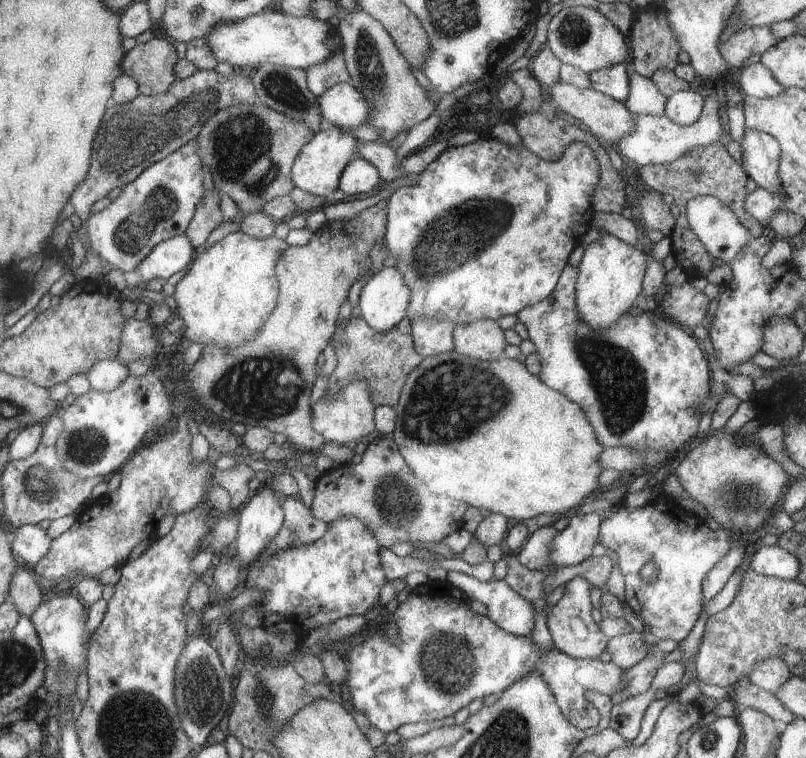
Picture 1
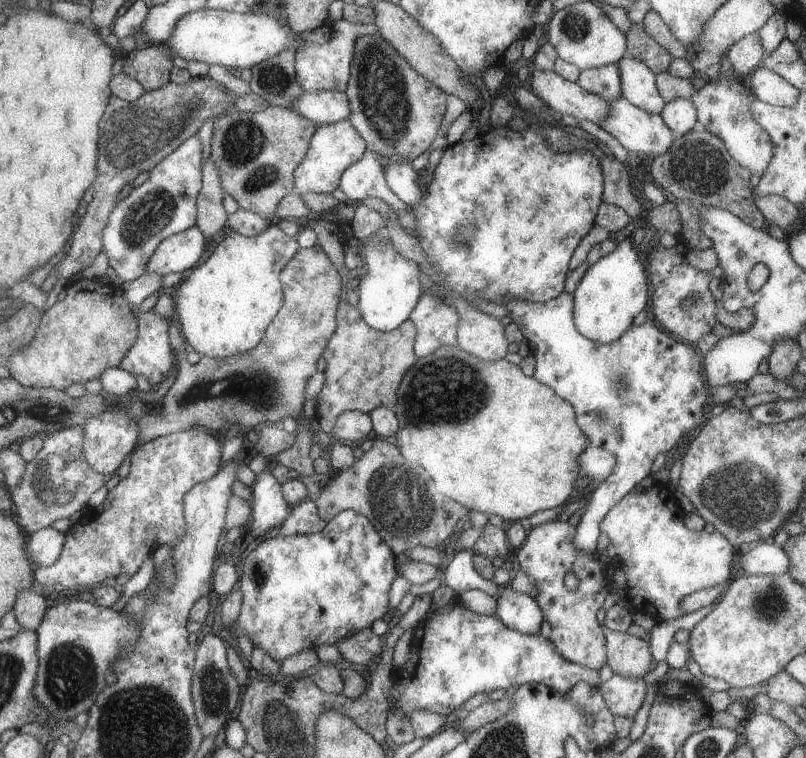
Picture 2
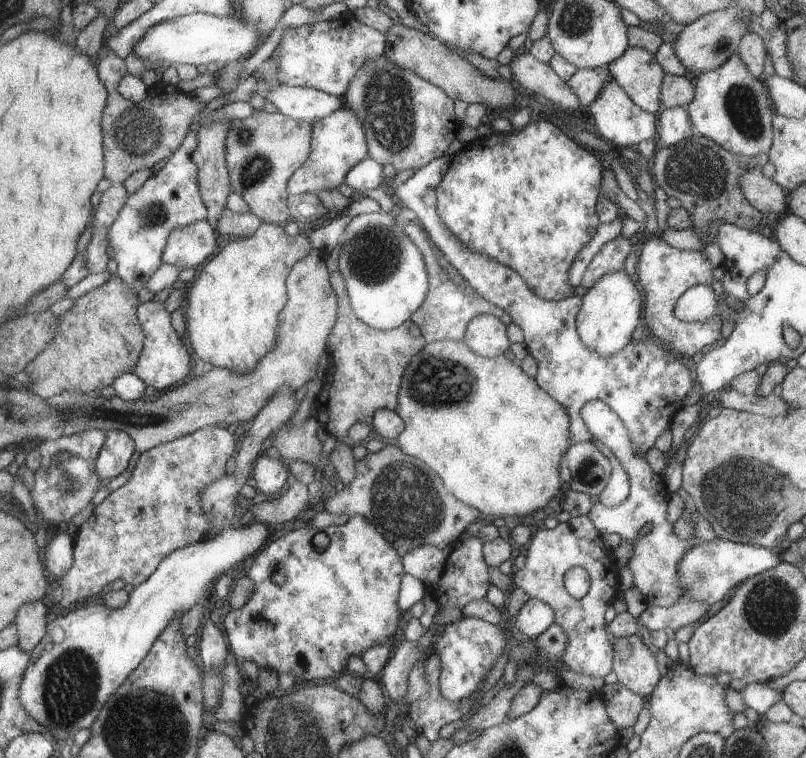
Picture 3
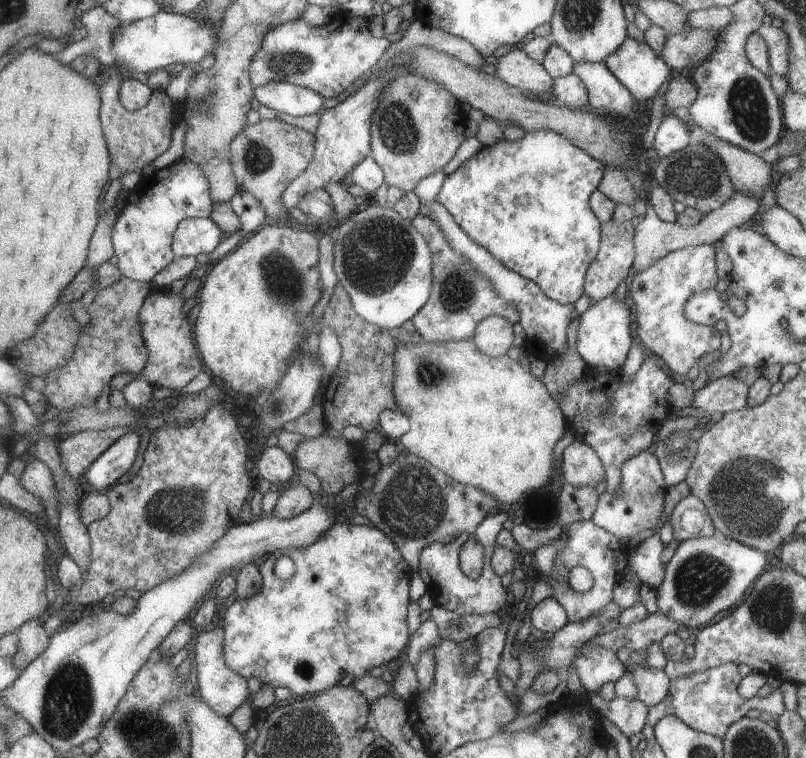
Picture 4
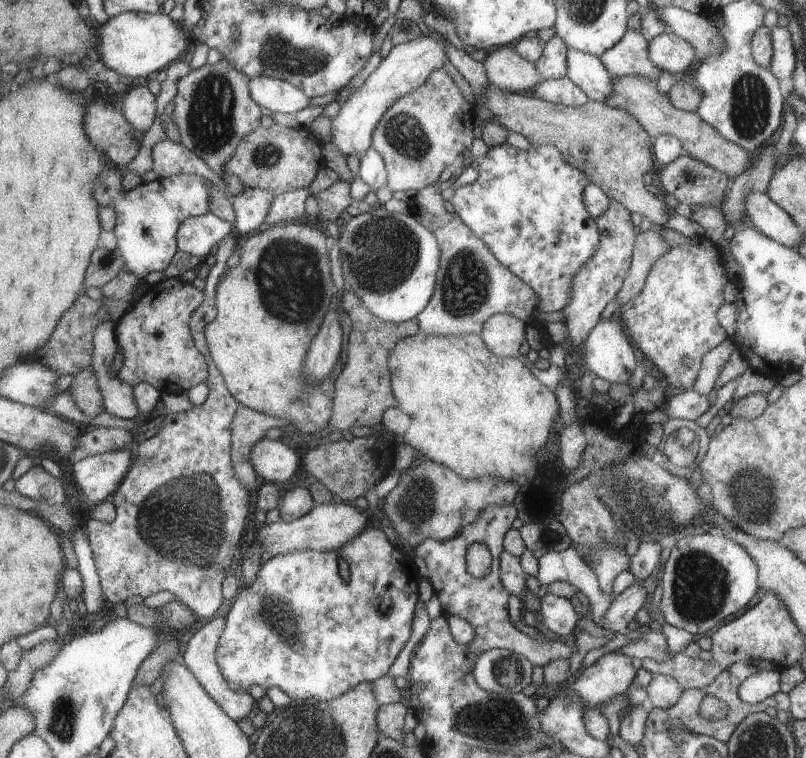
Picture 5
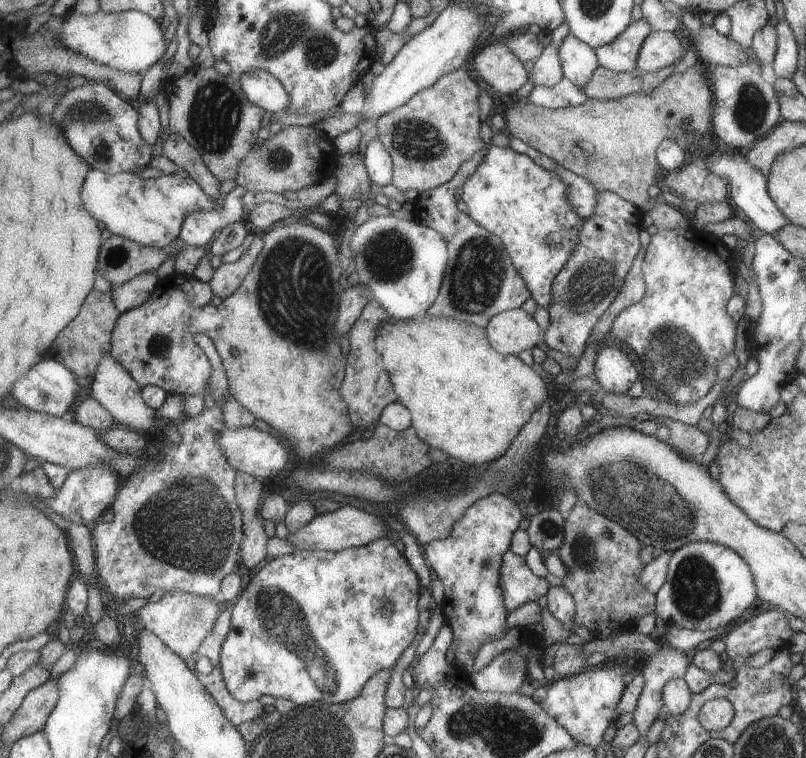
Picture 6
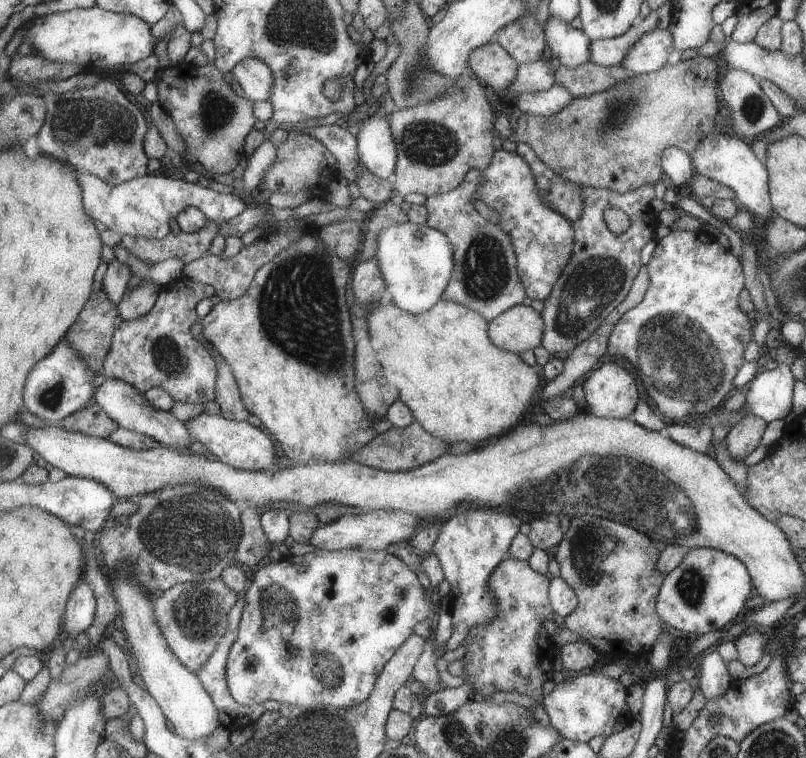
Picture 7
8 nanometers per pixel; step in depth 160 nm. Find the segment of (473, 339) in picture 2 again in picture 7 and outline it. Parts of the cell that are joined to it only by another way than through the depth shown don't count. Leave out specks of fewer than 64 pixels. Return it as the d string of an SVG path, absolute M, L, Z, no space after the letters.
M524 304L509 308L488 323L493 343L498 348L518 354L540 346L545 327L538 311Z

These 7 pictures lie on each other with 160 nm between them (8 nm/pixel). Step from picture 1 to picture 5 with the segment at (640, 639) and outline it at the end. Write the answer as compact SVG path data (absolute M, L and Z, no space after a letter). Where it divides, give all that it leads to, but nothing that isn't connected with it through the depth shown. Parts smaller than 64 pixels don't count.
M653 675L646 690L648 693L646 705L661 709L672 708L685 691L675 678L668 675Z

